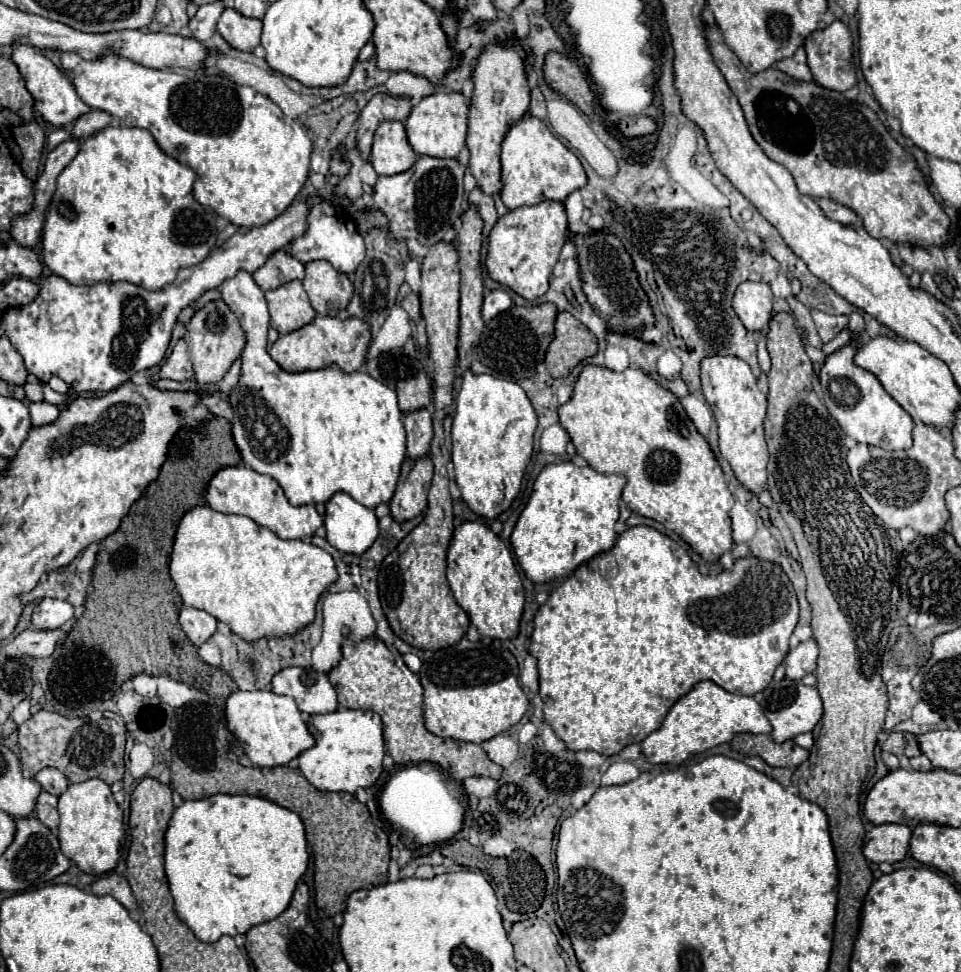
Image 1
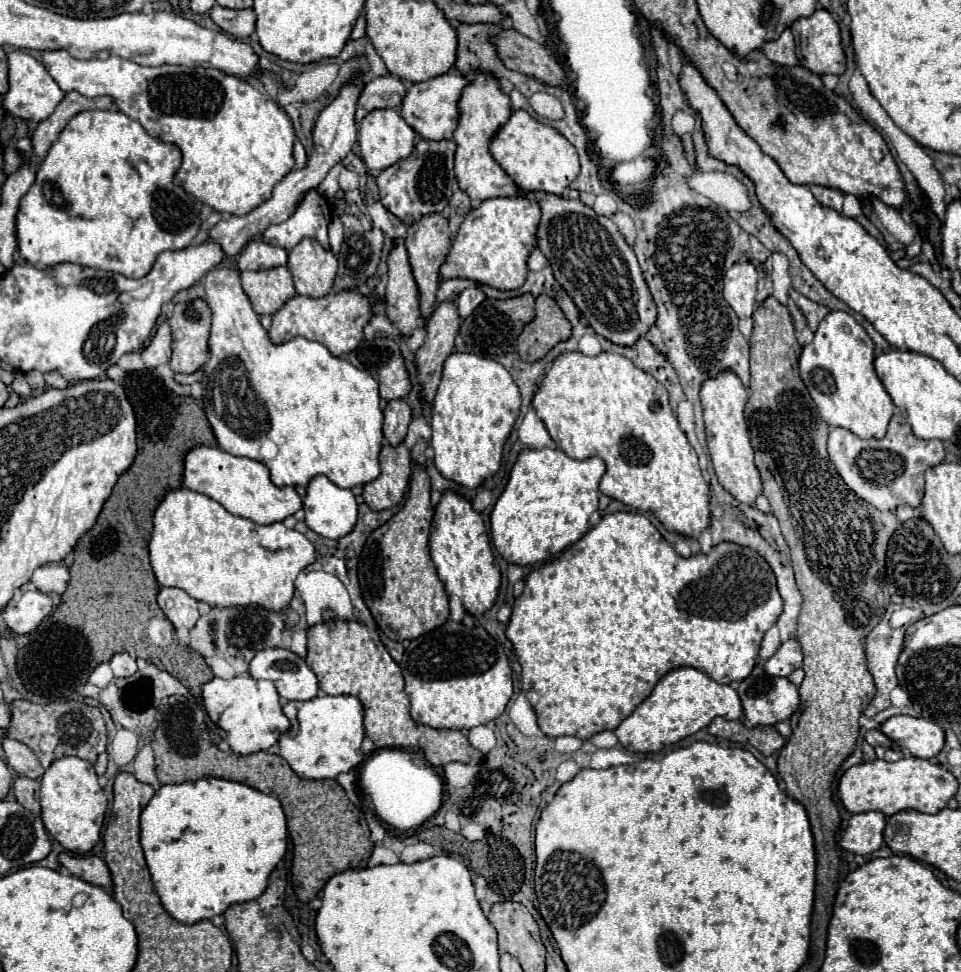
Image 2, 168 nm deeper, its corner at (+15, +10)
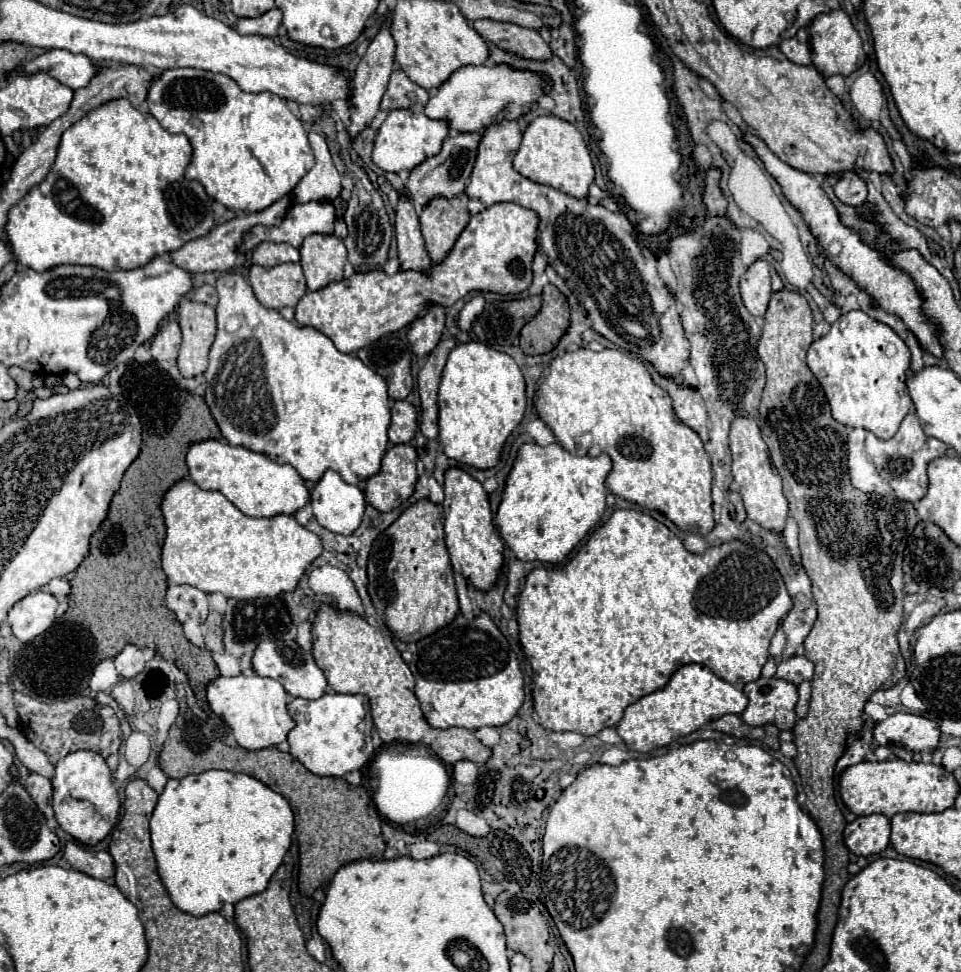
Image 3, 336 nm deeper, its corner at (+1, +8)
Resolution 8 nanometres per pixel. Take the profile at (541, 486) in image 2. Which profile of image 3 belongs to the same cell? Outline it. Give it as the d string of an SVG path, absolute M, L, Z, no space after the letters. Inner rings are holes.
M537 443L521 445L495 513L499 535L515 557L521 561L563 561L601 519L607 495L605 477L609 471L611 459L607 453L577 457L557 443L547 447Z

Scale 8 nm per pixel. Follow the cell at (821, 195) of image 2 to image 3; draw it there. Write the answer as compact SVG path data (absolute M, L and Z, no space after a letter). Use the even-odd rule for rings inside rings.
M849 173L835 183L835 195L839 197L839 201L857 207L867 199L867 183L859 175Z

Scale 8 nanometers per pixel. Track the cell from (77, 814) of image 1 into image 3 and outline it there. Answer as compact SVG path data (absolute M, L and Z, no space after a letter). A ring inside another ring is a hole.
M89 749L69 753L65 759L57 763L55 777L51 779L51 783L55 819L63 831L67 831L73 839L87 847L97 845L101 839L109 835L109 831L117 823L121 801L117 789L113 787L111 771L99 753Z

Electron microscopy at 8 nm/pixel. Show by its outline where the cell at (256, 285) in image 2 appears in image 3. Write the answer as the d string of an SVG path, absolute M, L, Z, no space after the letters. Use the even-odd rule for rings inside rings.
M279 263L275 267L253 265L249 271L249 283L253 293L257 293L257 299L271 309L295 307L307 293L299 263Z

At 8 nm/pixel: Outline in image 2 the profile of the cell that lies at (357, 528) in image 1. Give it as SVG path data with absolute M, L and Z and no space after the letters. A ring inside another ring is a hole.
M317 475L307 485L303 511L307 527L327 539L345 537L357 523L357 501L353 493L337 487L325 475Z

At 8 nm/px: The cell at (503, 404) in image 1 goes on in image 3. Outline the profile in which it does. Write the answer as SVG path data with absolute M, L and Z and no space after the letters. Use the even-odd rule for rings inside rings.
M479 341L459 343L449 353L439 383L439 443L459 465L491 469L499 463L503 443L525 413L525 379L507 353Z

